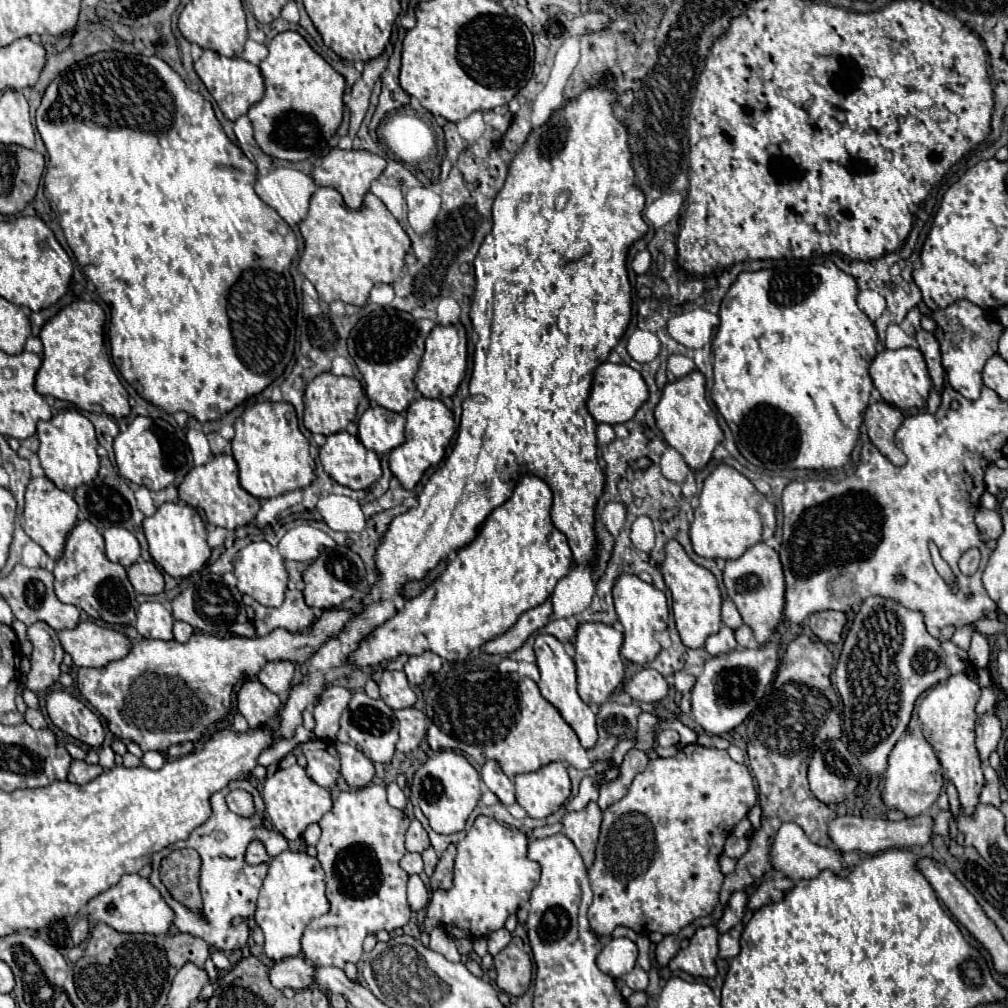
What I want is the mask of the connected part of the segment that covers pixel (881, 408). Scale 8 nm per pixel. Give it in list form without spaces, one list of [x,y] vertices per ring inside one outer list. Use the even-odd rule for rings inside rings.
[[[874,402],[866,408],[864,414],[864,424],[868,428],[868,436],[872,440],[872,444],[894,464],[894,466],[902,466],[906,464],[906,456],[898,450],[898,446],[894,444],[894,432],[898,430],[900,422],[904,420],[904,416],[900,414],[898,408],[886,404],[886,402]]]

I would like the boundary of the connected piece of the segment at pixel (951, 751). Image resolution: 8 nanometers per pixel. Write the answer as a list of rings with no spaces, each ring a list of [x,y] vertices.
[[[972,668],[948,676],[946,682],[938,682],[932,686],[920,706],[918,714],[924,726],[924,736],[932,742],[936,756],[940,758],[942,768],[946,770],[946,778],[956,786],[960,794],[960,804],[964,806],[964,814],[972,814],[974,806],[978,804],[978,794],[984,784],[982,776],[982,762],[978,758],[976,750],[976,702],[980,696],[980,686],[974,682],[974,672]]]

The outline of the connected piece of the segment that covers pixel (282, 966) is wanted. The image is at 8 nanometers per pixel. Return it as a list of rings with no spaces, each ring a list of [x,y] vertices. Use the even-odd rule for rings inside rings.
[[[300,956],[278,960],[270,966],[270,972],[268,972],[272,986],[280,988],[280,990],[310,988],[312,982],[308,982],[308,974],[312,974],[312,966],[306,960],[302,960]]]

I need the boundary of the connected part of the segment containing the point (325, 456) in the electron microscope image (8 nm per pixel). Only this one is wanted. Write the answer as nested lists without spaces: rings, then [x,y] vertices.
[[[348,432],[326,438],[326,444],[320,448],[320,462],[332,480],[352,490],[366,490],[382,476],[378,456],[368,452],[358,436]]]

